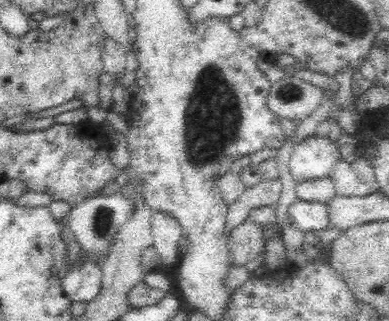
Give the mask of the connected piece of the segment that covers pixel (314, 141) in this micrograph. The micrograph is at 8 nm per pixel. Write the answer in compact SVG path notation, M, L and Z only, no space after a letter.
M315 133L293 145L288 166L295 182L303 182L328 176L339 160L338 141Z

